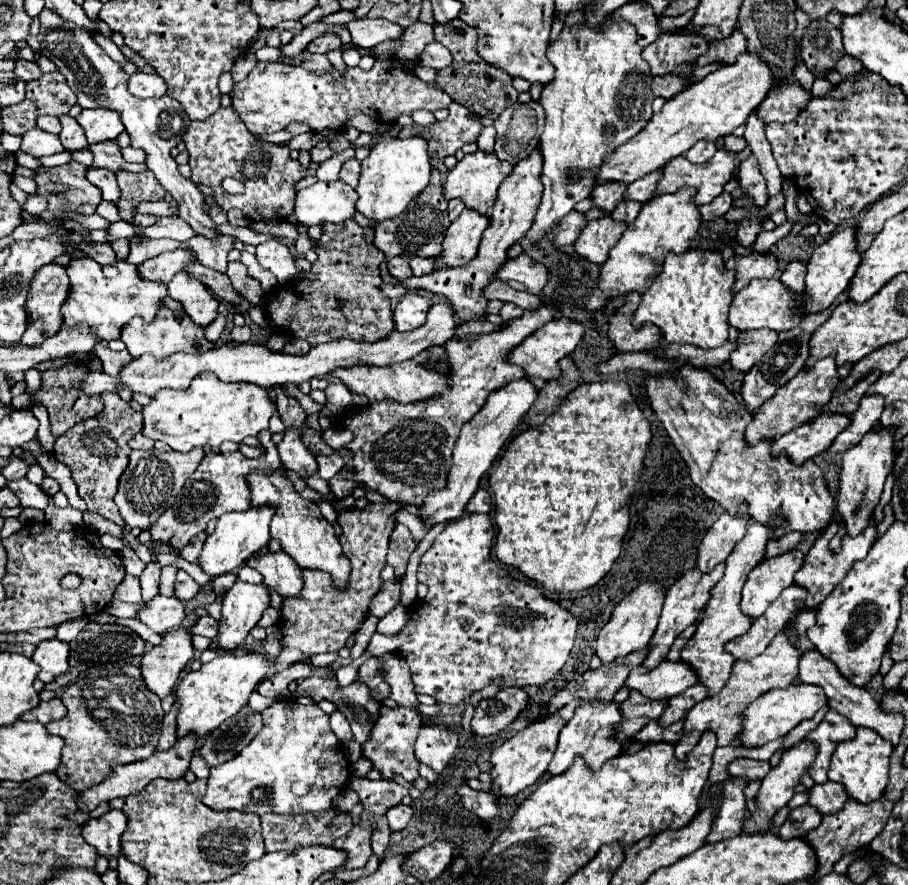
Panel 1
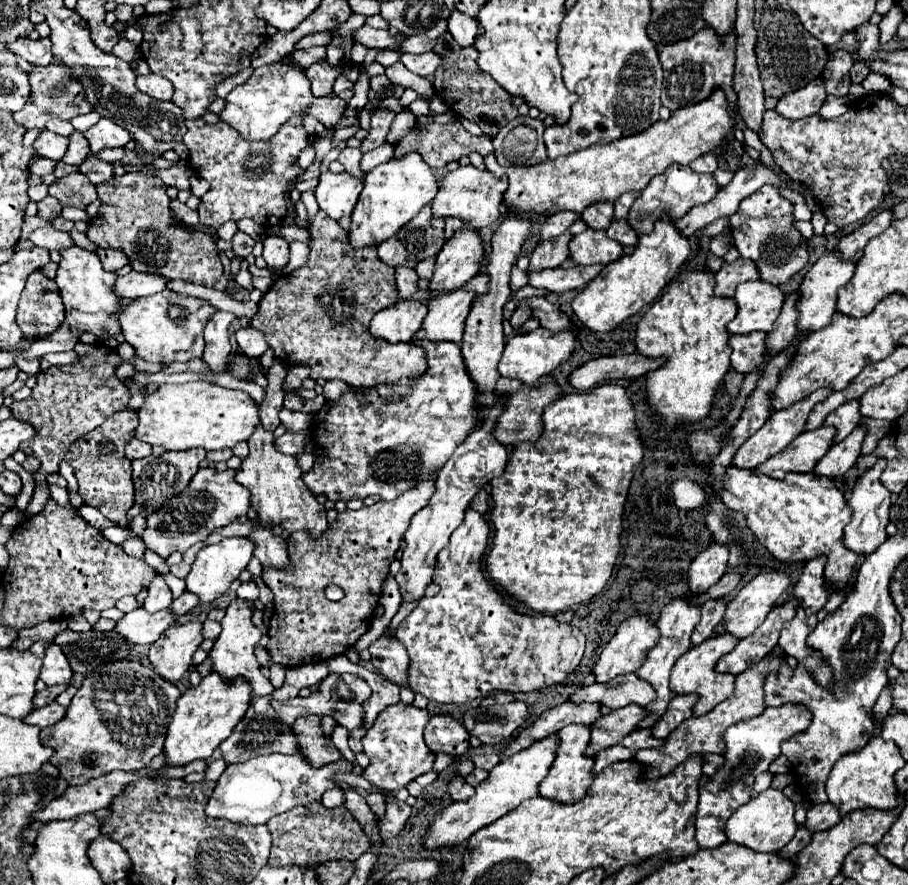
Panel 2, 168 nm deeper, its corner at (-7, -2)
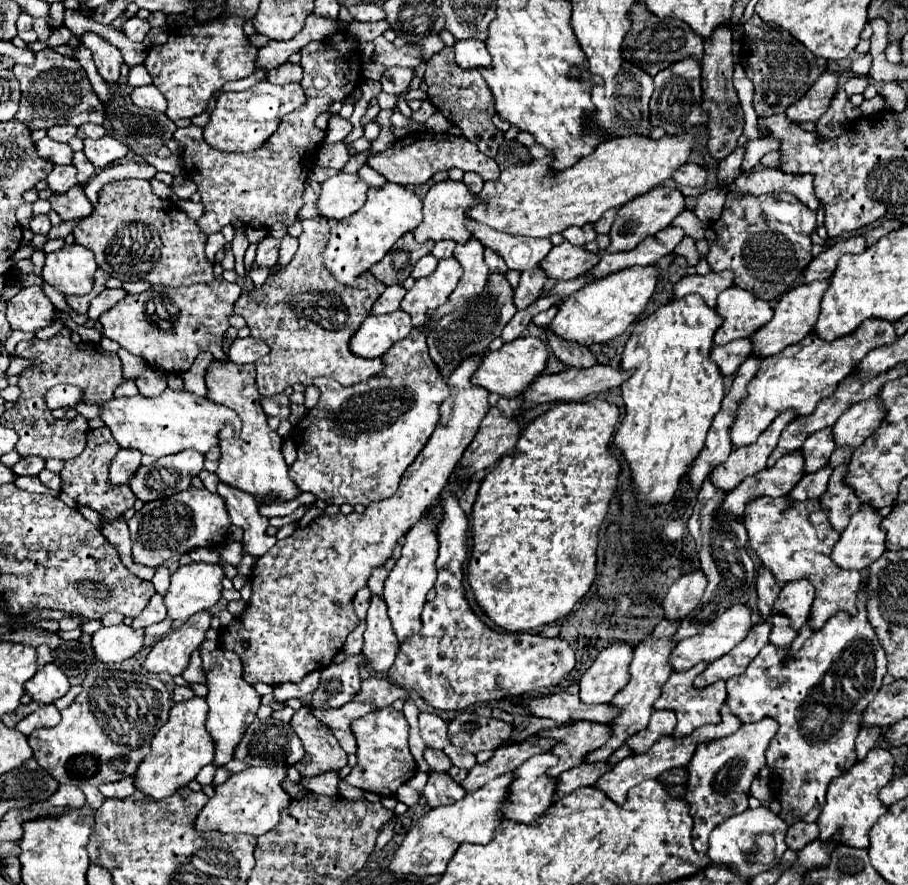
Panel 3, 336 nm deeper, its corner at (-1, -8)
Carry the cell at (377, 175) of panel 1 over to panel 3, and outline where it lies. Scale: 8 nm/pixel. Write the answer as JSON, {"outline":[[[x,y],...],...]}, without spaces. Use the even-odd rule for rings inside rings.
{"outline":[[[387,181],[383,187],[369,187],[365,205],[357,213],[353,213],[353,217],[341,219],[339,225],[331,229],[323,265],[343,285],[355,285],[355,277],[359,277],[363,271],[371,269],[377,261],[381,261],[385,253],[393,247],[393,243],[401,235],[413,231],[421,221],[423,199],[407,185]]]}

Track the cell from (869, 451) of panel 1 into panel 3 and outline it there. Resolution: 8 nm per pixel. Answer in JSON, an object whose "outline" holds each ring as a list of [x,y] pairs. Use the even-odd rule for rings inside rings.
{"outline":[[[861,503],[859,511],[851,515],[849,525],[835,543],[831,559],[841,569],[863,569],[885,553],[885,529],[881,527],[881,513],[871,503]]]}

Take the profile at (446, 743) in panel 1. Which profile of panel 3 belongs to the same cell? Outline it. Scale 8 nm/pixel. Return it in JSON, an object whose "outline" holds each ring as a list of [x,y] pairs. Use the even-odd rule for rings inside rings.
{"outline":[[[421,713],[419,729],[421,729],[421,739],[425,741],[427,747],[443,751],[451,743],[449,733],[447,733],[447,723],[435,713]]]}

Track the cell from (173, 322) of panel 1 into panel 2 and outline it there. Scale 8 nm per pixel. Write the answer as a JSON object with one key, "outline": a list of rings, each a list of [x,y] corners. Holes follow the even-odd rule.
{"outline":[[[169,289],[155,293],[151,297],[135,299],[123,311],[119,311],[119,325],[121,333],[125,335],[125,341],[133,345],[135,353],[151,363],[173,363],[173,361],[191,361],[195,357],[203,355],[205,341],[203,341],[203,327],[207,325],[207,319],[217,309],[209,305],[203,299],[185,297],[179,293],[173,293]]]}

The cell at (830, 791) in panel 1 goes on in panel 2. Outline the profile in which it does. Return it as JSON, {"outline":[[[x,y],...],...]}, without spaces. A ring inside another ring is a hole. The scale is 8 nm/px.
{"outline":[[[821,803],[821,805],[815,805],[807,811],[807,821],[803,823],[811,833],[817,833],[817,831],[825,831],[825,829],[831,829],[833,825],[837,825],[841,821],[841,815],[839,811],[833,807],[833,803]]]}

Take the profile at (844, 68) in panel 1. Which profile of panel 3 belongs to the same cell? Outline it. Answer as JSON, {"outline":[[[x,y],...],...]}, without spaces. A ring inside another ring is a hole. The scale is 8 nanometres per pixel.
{"outline":[[[853,75],[853,77],[847,79],[847,83],[843,85],[843,89],[845,89],[845,91],[849,93],[849,97],[851,97],[851,95],[855,95],[855,93],[863,93],[867,85],[869,85],[869,83],[867,83],[867,79],[865,79],[863,75]]]}

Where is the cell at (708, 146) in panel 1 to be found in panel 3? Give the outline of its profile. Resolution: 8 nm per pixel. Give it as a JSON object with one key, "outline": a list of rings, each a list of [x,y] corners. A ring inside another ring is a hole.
{"outline":[[[685,163],[677,173],[673,173],[673,181],[677,185],[689,185],[689,187],[701,187],[707,181],[707,171],[697,163]]]}

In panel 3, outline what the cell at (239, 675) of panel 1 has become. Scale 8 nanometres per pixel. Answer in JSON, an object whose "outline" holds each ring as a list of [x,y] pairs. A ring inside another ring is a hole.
{"outline":[[[191,697],[187,701],[173,705],[169,713],[169,721],[153,737],[151,753],[141,761],[135,773],[137,789],[147,793],[155,801],[161,801],[173,795],[175,789],[185,787],[189,781],[193,781],[201,767],[213,763],[215,745],[213,745],[213,737],[205,727],[207,713],[209,713],[209,707],[205,697]]]}

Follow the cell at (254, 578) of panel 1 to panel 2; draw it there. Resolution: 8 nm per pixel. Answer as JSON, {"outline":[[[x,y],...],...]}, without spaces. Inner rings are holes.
{"outline":[[[253,581],[241,583],[241,587],[237,589],[237,597],[239,599],[249,599],[249,601],[253,601],[259,607],[259,587]]]}

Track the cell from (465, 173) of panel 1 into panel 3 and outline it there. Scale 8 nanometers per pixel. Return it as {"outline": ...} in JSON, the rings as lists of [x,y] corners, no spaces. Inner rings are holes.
{"outline":[[[445,179],[441,183],[435,183],[423,197],[423,215],[425,217],[423,217],[423,223],[413,231],[415,239],[417,241],[453,239],[455,243],[465,243],[469,237],[473,237],[473,233],[467,229],[467,221],[469,221],[467,211],[479,203],[481,203],[481,197],[475,195],[473,191],[469,191],[469,187],[463,181]]]}

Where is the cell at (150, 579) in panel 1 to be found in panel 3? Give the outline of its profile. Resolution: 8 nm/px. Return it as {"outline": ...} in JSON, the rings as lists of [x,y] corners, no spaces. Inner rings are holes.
{"outline":[[[155,593],[151,599],[149,599],[149,603],[147,603],[147,607],[133,619],[133,627],[135,629],[139,629],[139,627],[149,627],[149,625],[153,625],[153,623],[157,623],[157,621],[163,621],[167,617],[167,609],[165,609],[165,603],[163,603],[163,595],[159,595],[159,593]]]}

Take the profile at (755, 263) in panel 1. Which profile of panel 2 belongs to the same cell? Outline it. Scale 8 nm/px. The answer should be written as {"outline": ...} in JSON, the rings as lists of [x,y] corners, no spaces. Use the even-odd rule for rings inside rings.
{"outline":[[[737,259],[733,263],[723,263],[715,273],[715,295],[733,297],[735,287],[741,281],[757,281],[759,271],[751,259]]]}

